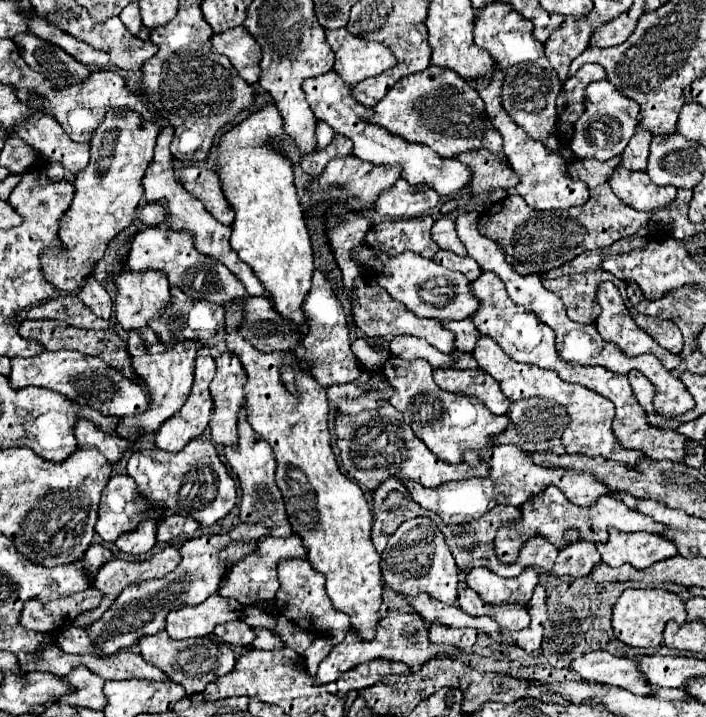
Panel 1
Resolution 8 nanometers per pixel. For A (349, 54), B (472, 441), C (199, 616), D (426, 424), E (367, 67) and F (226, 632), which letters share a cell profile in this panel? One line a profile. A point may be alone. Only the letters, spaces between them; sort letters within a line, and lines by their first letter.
A E
B D
C
F

